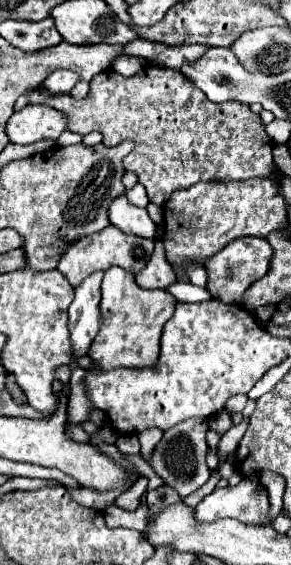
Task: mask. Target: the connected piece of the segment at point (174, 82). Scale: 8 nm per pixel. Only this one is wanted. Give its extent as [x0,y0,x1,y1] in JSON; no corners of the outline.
[27,64,275,207]

